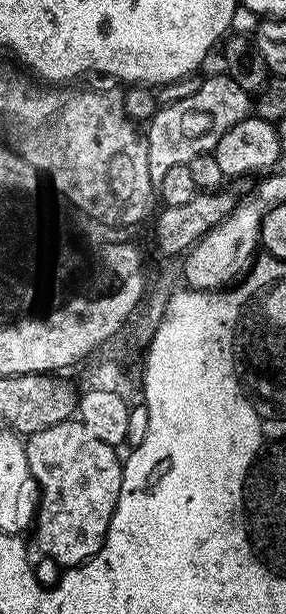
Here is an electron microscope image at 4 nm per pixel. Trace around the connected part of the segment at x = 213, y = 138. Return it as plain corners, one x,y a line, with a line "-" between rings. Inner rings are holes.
227,75
220,76
207,78
194,93
189,93
170,105
162,104
157,114
147,122
145,142
149,144
147,163
150,181
159,183
171,167
188,165
191,159
195,159
195,155
212,153
219,139
231,127
250,116
251,94
243,91
243,87
235,83
235,79

